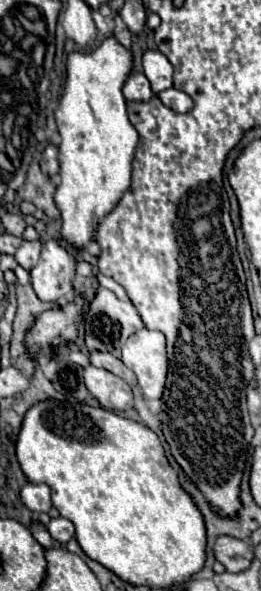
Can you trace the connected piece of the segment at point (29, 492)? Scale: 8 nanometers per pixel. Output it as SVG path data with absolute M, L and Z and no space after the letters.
M28 482L22 490L20 490L22 502L28 506L28 510L40 514L40 512L48 512L52 508L50 502L50 488L46 484L32 484Z

